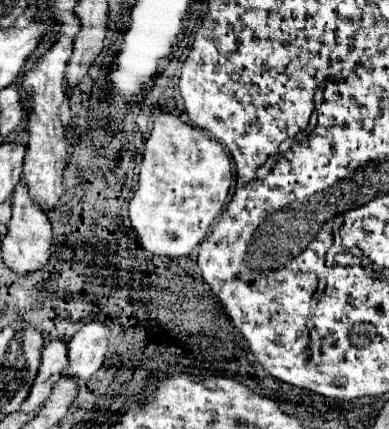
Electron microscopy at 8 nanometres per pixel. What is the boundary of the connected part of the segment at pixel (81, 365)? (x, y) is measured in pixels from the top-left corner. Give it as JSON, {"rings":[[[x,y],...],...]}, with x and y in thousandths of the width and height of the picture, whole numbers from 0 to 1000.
{"rings":[[[252,748],[221,753],[175,800],[175,837],[180,837],[175,874],[195,879],[201,893],[226,888],[262,855],[272,818],[278,818],[278,804],[283,804],[283,767],[267,753],[252,753]]]}

